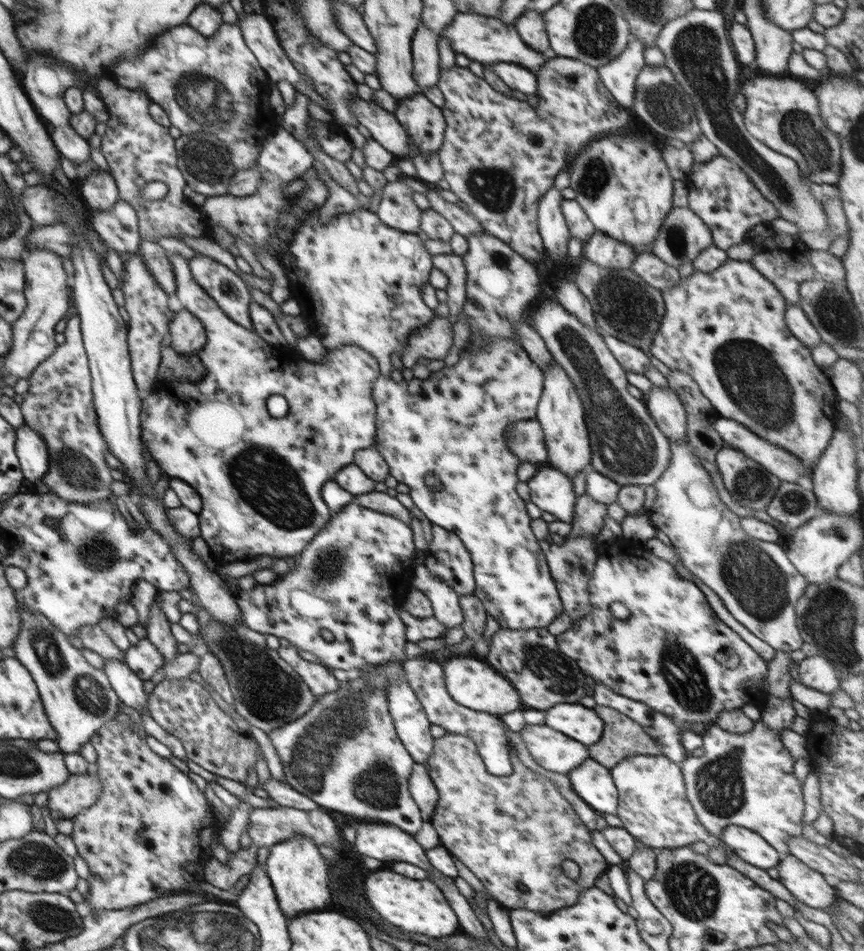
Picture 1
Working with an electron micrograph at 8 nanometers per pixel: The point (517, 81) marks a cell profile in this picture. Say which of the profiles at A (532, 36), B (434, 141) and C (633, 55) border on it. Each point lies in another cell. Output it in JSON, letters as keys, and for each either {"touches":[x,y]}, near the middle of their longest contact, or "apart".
{"A":"apart","B":"apart","C":"apart"}

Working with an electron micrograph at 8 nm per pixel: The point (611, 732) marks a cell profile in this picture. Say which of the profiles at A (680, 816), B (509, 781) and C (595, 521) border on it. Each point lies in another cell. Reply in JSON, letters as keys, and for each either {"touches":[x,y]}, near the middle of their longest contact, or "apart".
{"A":{"touches":[633,755]},"B":"apart","C":"apart"}

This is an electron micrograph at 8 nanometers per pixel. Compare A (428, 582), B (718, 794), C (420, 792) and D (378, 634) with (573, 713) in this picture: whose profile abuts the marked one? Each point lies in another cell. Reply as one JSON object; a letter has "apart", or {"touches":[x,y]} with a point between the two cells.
{"A":"apart","B":"apart","C":"apart","D":"apart"}

